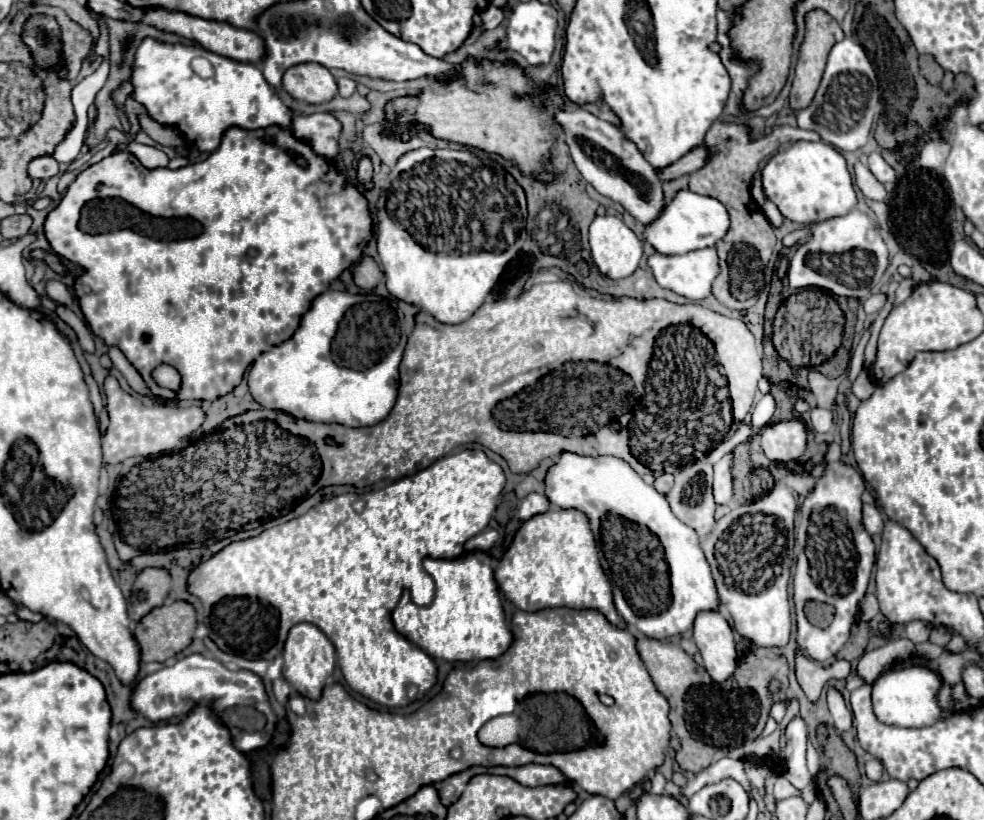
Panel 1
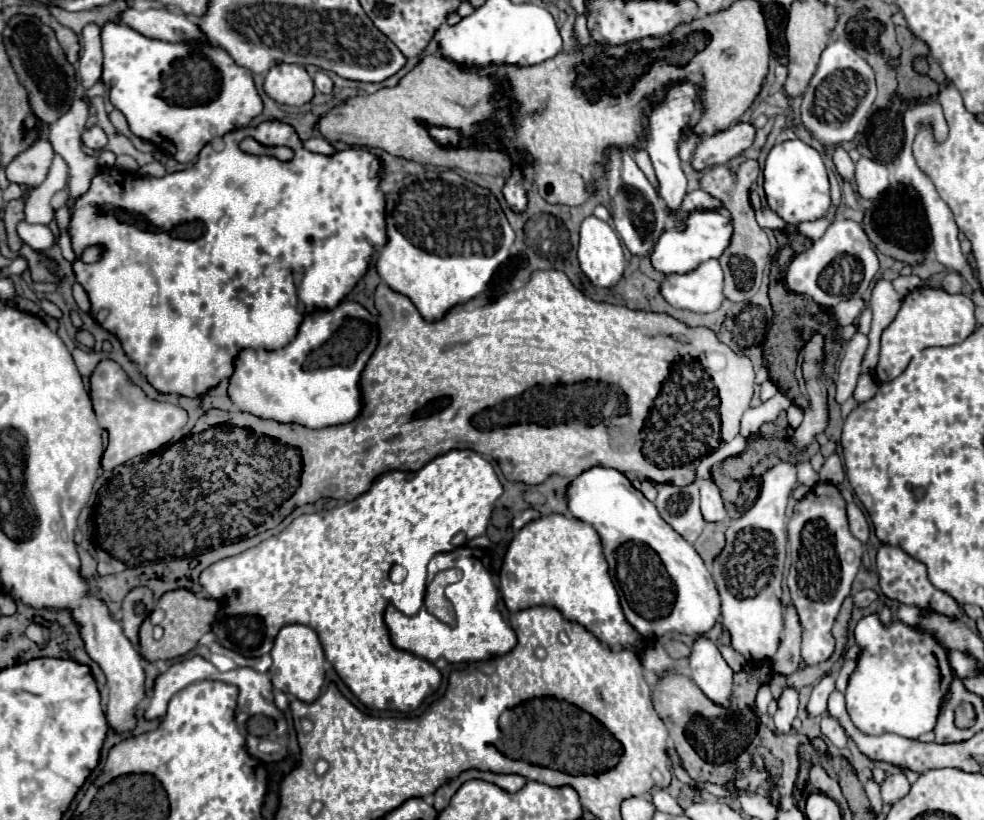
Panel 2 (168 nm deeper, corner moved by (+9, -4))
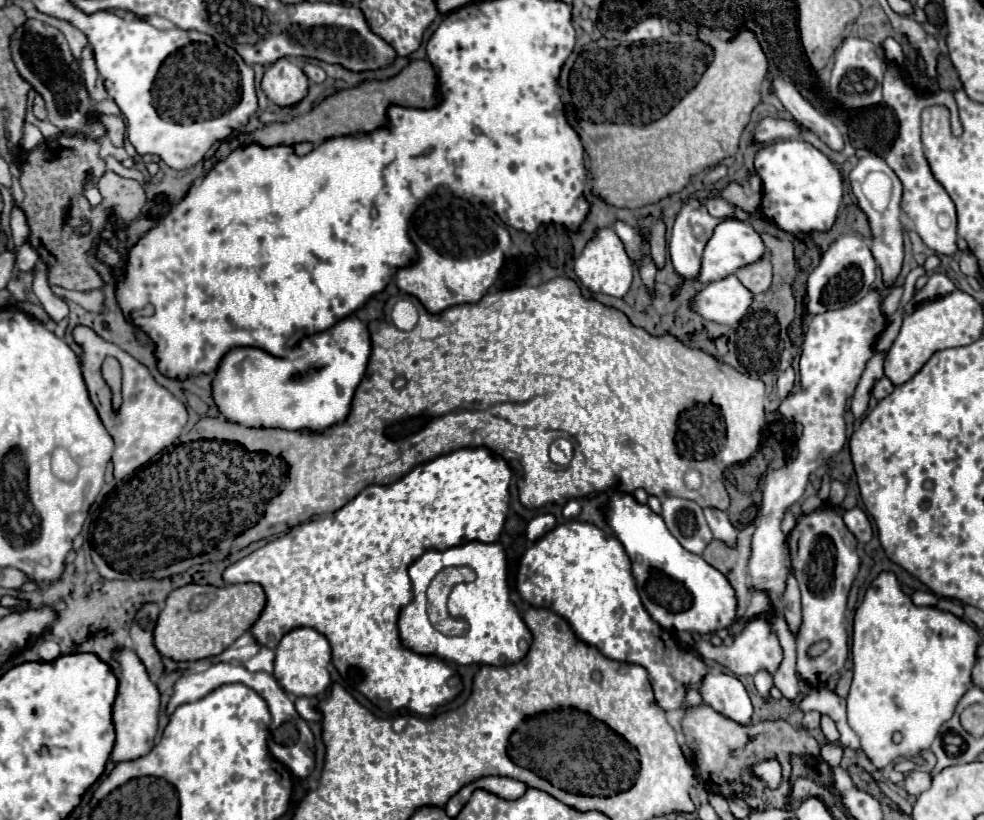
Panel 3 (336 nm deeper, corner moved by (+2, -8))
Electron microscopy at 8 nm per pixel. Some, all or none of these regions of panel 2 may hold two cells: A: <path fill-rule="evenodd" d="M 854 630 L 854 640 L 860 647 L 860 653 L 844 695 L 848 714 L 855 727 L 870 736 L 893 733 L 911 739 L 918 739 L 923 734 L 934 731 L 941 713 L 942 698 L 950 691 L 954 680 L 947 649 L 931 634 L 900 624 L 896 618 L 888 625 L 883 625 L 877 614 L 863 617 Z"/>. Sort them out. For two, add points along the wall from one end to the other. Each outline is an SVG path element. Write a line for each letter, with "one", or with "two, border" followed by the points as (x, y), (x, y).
A: one

